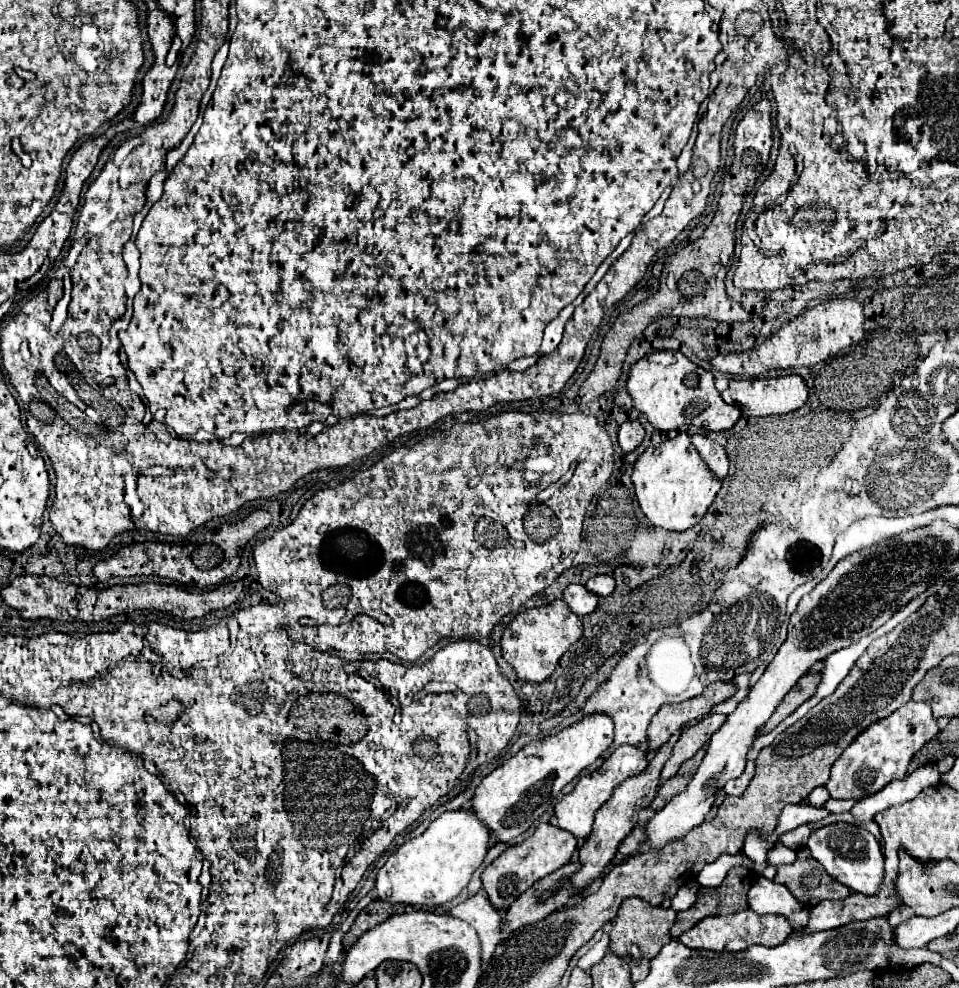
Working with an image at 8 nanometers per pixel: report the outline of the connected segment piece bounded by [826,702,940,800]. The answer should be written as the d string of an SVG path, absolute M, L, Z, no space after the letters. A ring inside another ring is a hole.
M908 702L898 712L890 714L884 720L878 720L870 728L866 728L838 758L832 766L830 780L826 788L832 798L846 800L846 798L866 798L874 792L880 792L892 780L900 780L906 776L908 764L916 750L920 750L926 742L936 738L940 732L938 720L932 716L930 704L926 702Z

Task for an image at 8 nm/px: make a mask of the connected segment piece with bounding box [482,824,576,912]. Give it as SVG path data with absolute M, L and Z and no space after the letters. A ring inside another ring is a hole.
M540 824L534 834L524 840L522 844L510 846L506 852L502 852L482 874L482 888L486 890L486 896L490 904L496 910L508 910L510 904L528 890L536 880L552 874L554 870L562 868L572 860L576 852L576 838L570 832L564 832L552 824Z

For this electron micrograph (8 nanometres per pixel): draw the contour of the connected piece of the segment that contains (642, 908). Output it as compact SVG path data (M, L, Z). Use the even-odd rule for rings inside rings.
M626 898L620 906L620 912L616 916L616 920L612 922L612 930L610 930L610 950L616 952L618 956L632 956L632 946L640 948L640 964L648 964L664 944L668 944L672 940L670 936L670 928L674 926L676 920L676 912L672 908L664 910L660 906L650 906L644 900L638 898Z

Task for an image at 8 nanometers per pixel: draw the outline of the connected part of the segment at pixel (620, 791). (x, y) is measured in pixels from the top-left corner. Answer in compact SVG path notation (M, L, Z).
M680 730L680 732L674 732L674 734L670 736L670 740L668 740L664 746L660 746L660 750L656 750L656 754L650 758L646 770L640 772L638 776L626 780L624 784L620 784L620 786L614 790L612 798L596 812L596 820L594 820L592 834L586 838L584 846L582 846L580 852L578 852L578 860L580 860L582 868L580 868L580 870L574 874L574 878L572 878L572 882L574 882L576 888L582 888L582 890L590 888L590 884L592 884L598 876L602 876L604 868L610 866L610 860L612 860L614 854L616 854L618 844L630 834L630 830L632 830L634 824L638 822L640 810L646 808L646 806L650 806L650 802L654 800L656 790L658 790L658 786L660 786L660 772L662 772L666 760L670 758L672 748L674 748L676 740L680 740L680 736L682 736L682 730Z

